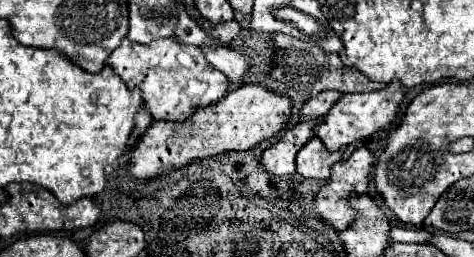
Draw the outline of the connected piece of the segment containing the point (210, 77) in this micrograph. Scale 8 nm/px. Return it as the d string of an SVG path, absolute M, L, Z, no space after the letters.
M172 37L156 39L148 45L124 39L104 61L112 71L128 85L128 89L140 89L144 107L154 121L180 123L188 119L194 109L212 105L228 93L228 79L208 65L206 57L194 45L182 45Z

